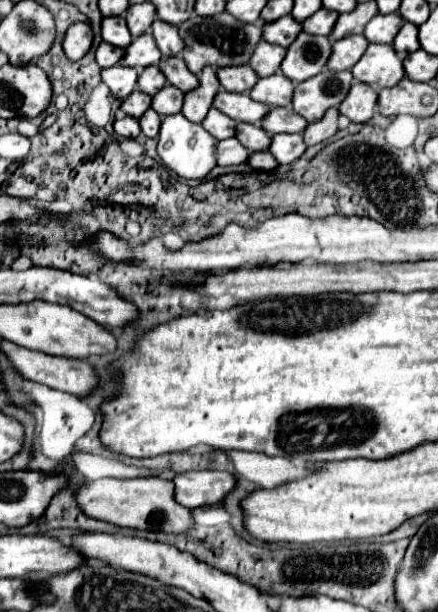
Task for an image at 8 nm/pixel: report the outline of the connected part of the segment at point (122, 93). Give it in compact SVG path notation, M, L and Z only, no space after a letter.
M113 65L113 67L101 71L103 83L111 89L111 95L117 99L125 99L135 89L137 75L139 75L137 69L121 67L121 65Z

